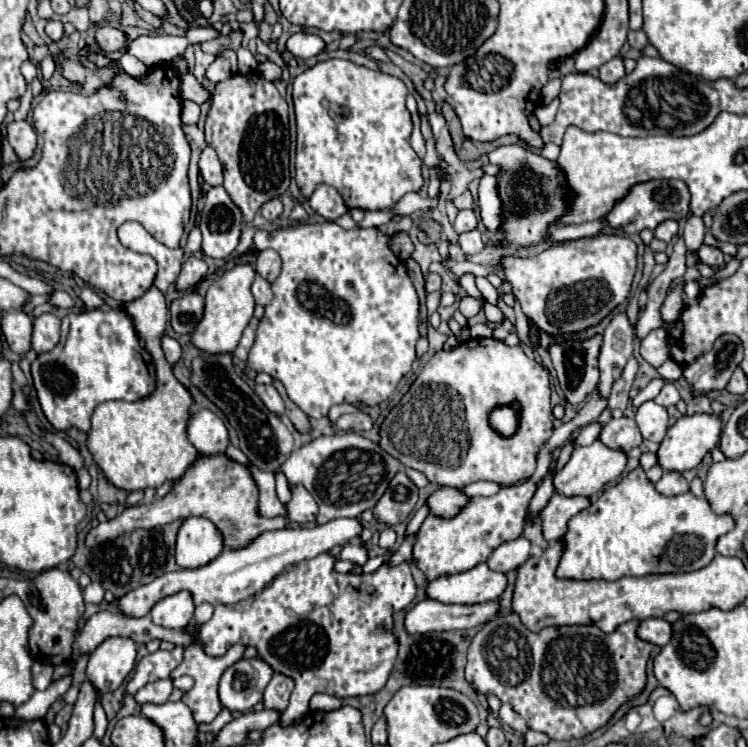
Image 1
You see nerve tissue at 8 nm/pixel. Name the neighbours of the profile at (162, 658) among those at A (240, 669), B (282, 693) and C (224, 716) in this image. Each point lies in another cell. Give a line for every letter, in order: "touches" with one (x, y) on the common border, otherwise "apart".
A: apart
B: apart
C: apart

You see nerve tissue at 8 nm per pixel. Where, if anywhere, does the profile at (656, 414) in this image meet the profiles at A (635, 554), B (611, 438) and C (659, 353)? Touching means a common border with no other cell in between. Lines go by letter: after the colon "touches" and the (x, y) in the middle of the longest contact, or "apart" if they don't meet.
A: apart
B: touches (637, 426)
C: apart

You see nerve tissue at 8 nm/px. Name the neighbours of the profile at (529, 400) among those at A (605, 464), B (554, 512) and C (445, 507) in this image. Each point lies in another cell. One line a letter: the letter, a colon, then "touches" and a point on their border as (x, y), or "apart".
A: apart
B: apart
C: touches (451, 486)

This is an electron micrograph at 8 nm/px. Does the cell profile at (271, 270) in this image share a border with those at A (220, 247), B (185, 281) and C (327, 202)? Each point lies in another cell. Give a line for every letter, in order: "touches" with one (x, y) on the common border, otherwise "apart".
A: apart
B: apart
C: apart

